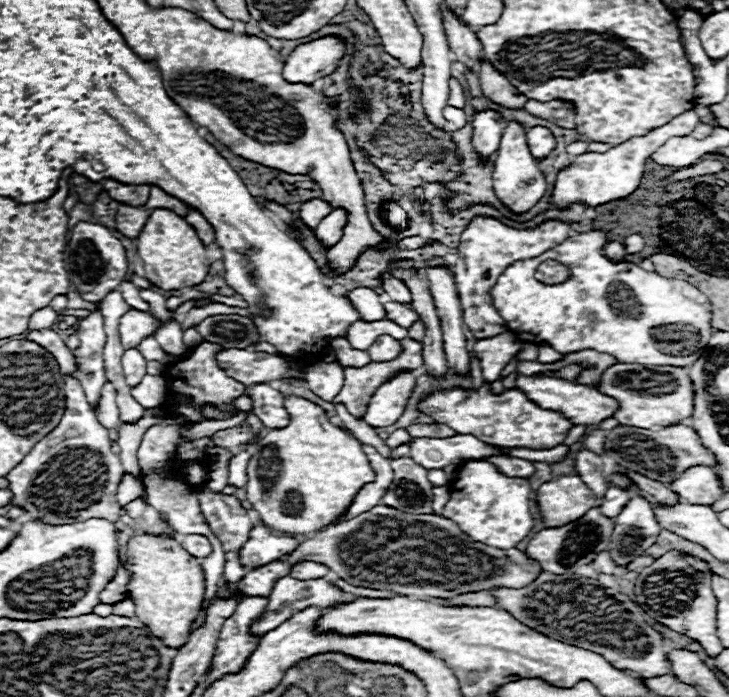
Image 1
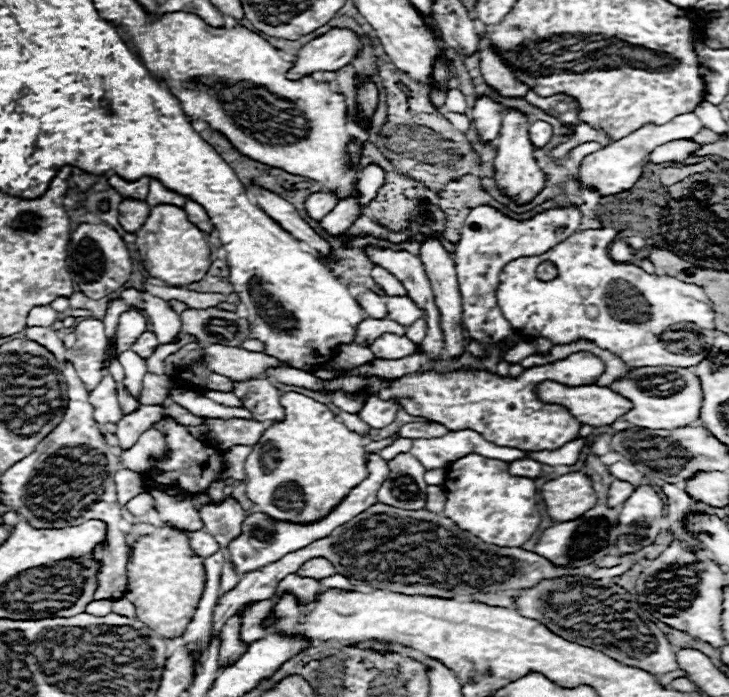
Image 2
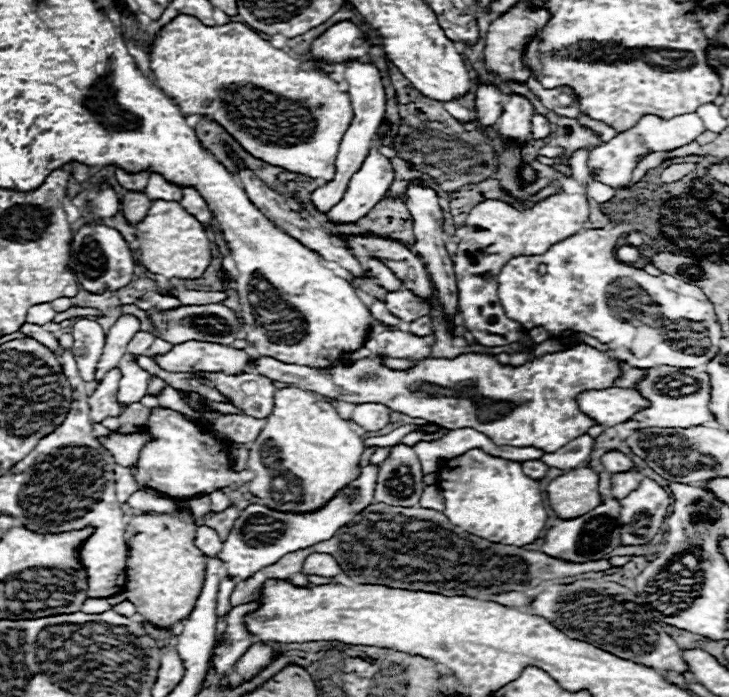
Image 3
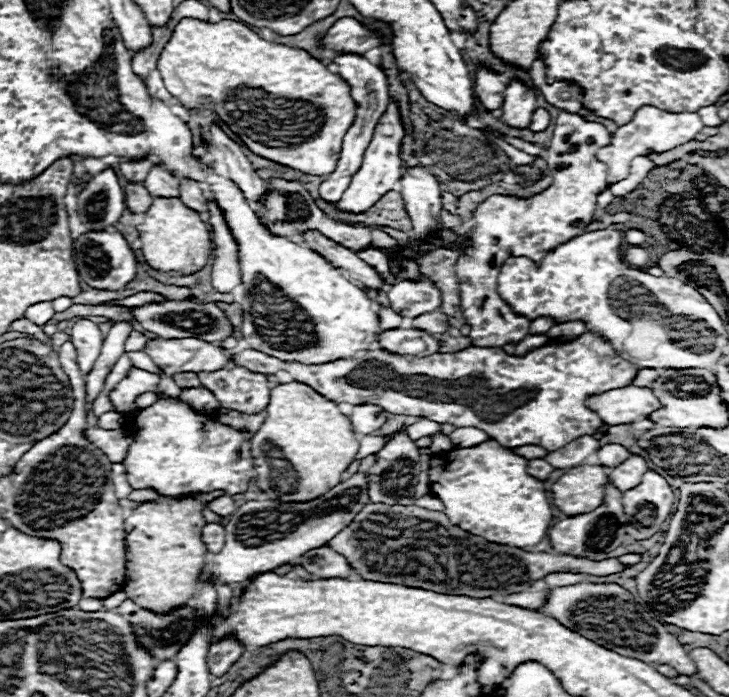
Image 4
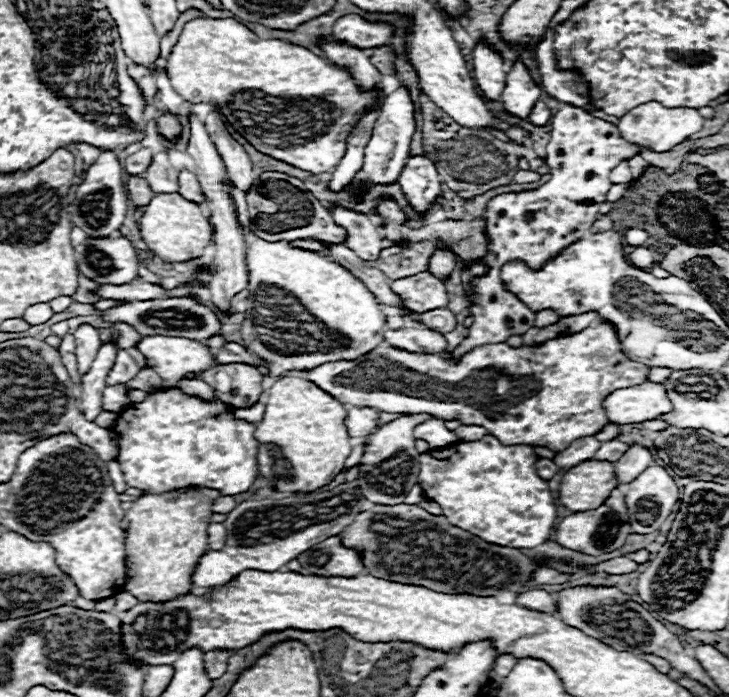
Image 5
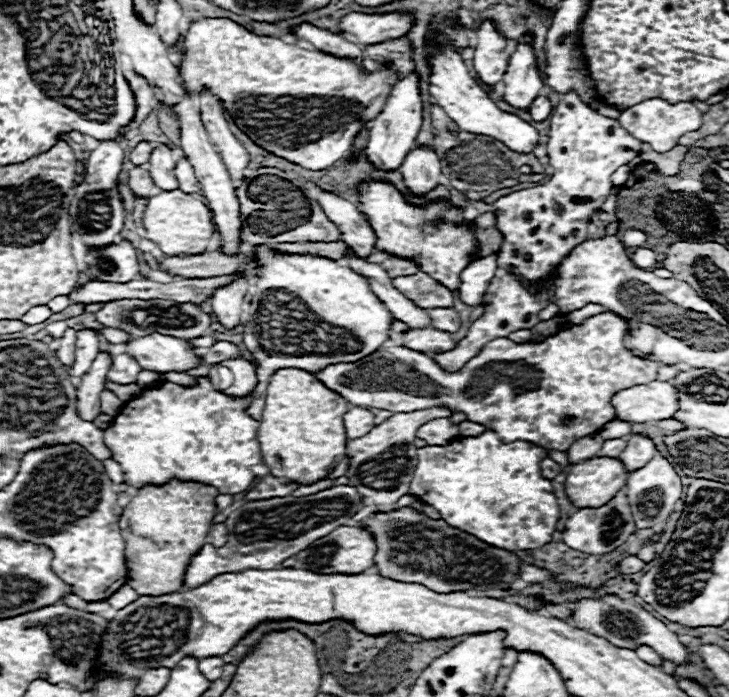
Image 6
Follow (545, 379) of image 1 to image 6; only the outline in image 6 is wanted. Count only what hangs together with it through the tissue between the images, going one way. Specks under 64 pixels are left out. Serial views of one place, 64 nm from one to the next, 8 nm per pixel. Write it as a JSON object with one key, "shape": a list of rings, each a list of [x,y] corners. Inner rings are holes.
{"shape":[[[654,380],[650,384],[632,386],[612,398],[618,420],[626,422],[658,422],[672,418],[678,410],[676,388],[668,382]]]}

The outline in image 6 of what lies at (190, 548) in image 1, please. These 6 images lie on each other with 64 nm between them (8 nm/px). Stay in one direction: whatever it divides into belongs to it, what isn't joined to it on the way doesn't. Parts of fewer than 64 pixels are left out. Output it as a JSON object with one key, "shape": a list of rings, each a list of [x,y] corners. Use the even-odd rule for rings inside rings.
{"shape":[[[214,524],[210,526],[210,532],[208,532],[208,542],[216,548],[224,546],[226,544],[226,536],[228,536],[228,530],[224,524]]]}

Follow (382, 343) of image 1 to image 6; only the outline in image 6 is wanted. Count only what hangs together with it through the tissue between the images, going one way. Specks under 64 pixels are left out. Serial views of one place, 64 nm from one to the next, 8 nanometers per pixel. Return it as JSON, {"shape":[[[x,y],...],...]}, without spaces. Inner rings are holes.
{"shape":[[[434,328],[408,330],[408,332],[402,332],[400,338],[402,338],[402,346],[416,350],[416,352],[424,352],[424,354],[440,354],[456,346],[448,332],[434,330]]]}

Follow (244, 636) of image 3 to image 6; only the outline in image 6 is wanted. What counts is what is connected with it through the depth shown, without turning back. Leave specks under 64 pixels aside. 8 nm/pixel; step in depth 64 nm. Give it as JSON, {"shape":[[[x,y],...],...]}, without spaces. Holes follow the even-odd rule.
{"shape":[[[208,656],[200,660],[200,670],[208,680],[216,680],[222,674],[222,666],[224,666],[222,656]]]}

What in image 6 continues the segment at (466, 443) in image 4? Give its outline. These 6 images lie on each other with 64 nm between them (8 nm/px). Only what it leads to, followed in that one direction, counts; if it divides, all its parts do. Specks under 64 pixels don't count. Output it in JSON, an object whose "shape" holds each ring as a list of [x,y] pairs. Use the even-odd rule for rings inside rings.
{"shape":[[[474,422],[460,424],[460,436],[480,436],[482,432],[486,432],[486,428],[482,424],[474,424]]]}

